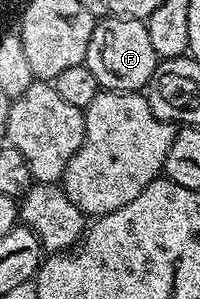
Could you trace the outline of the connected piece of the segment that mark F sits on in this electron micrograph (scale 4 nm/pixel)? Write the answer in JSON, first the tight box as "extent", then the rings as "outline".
{"extent":[84,17,158,92],"outline":[[[104,17],[93,26],[84,63],[90,69],[90,73],[98,77],[103,90],[143,92],[150,77],[154,77],[157,62],[158,57],[154,53],[154,45],[150,41],[145,20]]]}

